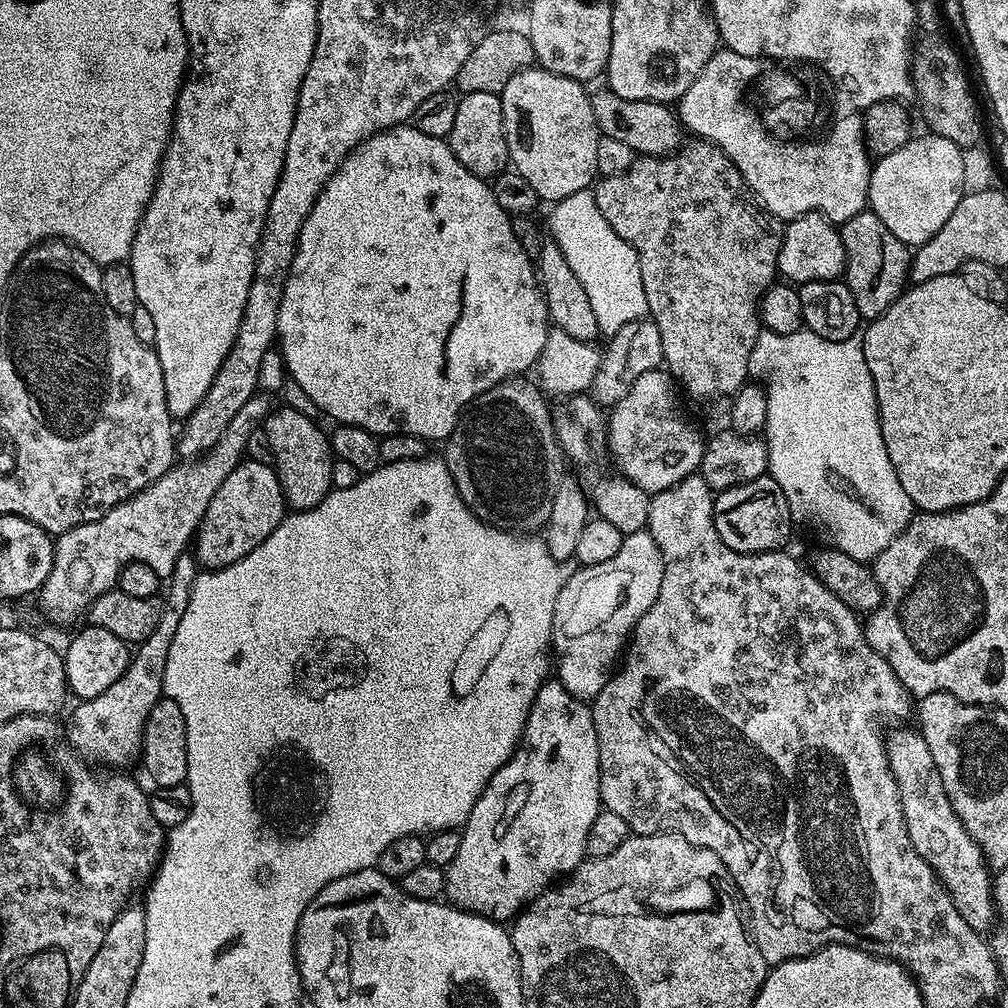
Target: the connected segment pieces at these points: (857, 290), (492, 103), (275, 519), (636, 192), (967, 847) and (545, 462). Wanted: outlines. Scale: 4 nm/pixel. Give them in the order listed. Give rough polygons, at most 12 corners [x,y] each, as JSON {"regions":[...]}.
{"regions":[[[871,210],[839,225],[861,321],[910,280],[909,245]],[[497,94],[457,99],[450,150],[491,181],[509,167]],[[247,458],[194,537],[197,565],[246,558],[285,518],[275,467]],[[717,144],[603,177],[663,363],[749,379],[784,224]],[[930,746],[884,749],[914,850],[975,932],[997,919],[994,876],[966,834]],[[504,380],[443,441],[462,502],[536,534],[566,476],[552,408]]]}

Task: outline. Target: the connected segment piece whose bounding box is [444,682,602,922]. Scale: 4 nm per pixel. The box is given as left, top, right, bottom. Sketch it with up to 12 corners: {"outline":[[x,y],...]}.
{"outline":[[538,690],[444,873],[447,903],[520,915],[586,859],[591,707]]}

